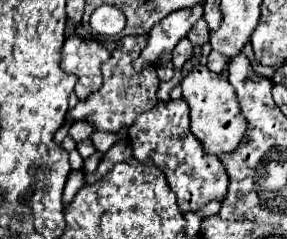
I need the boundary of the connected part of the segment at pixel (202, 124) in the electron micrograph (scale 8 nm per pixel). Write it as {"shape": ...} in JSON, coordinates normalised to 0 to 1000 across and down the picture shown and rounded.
{"shape":[[[683,272],[634,339],[634,406],[662,439],[662,548],[683,582],[697,582],[711,632],[732,649],[822,632],[822,607],[836,607],[836,590],[850,582],[864,515],[836,473],[815,364],[794,347],[787,314],[739,305],[725,280]]]}

